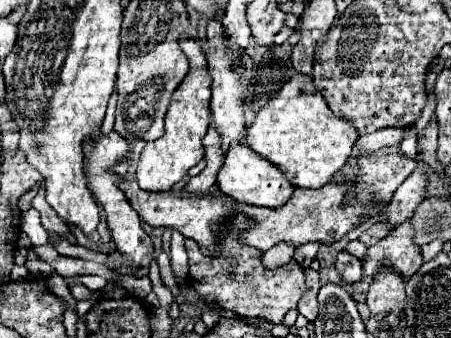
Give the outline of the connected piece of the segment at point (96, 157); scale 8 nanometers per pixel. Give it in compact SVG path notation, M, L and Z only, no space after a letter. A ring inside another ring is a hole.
M112 131L110 135L100 135L92 141L84 143L84 155L86 155L86 179L88 179L88 187L94 193L94 197L104 205L106 215L108 215L108 229L112 229L112 239L116 243L116 249L132 259L132 261L142 261L144 257L152 257L154 255L154 247L150 237L144 233L142 223L138 213L132 209L132 205L128 203L126 195L120 191L118 183L124 179L122 175L114 175L108 171L110 165L116 165L122 161L124 153L128 151L128 141L124 137L120 137L116 131Z

